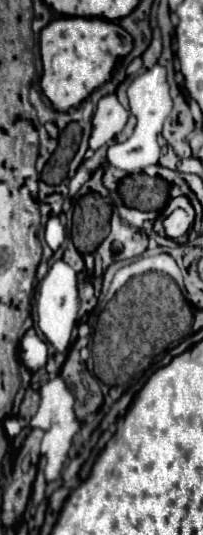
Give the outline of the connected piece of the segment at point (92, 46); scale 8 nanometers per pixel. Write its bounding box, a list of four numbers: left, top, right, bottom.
[41,18,133,112]

